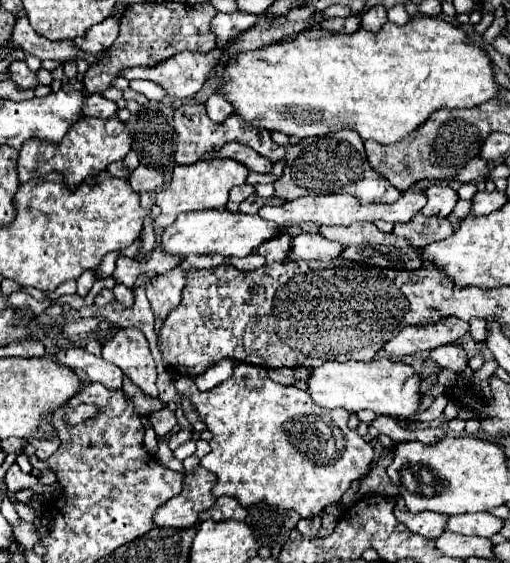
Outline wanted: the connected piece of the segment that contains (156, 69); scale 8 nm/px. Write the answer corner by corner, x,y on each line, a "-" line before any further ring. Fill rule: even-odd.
216,46
210,54
192,54
192,52
180,52
160,64
154,66
136,66
120,72
126,80
150,80
166,90
166,96
172,98
190,98
196,94
208,74
214,70
220,58
220,46

